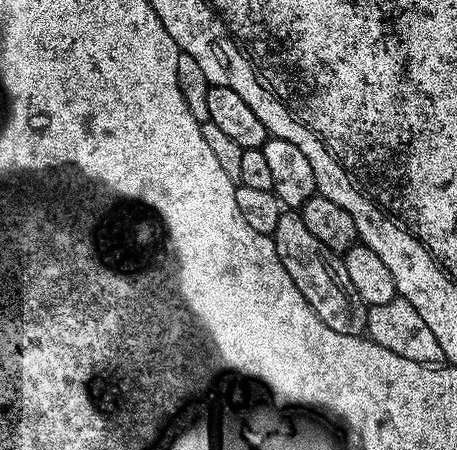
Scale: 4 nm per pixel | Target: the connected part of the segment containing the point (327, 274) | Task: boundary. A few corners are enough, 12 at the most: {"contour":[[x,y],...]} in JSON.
{"contour":[[299,211],[271,235],[302,298],[338,334],[359,336],[368,308],[341,253]]}

